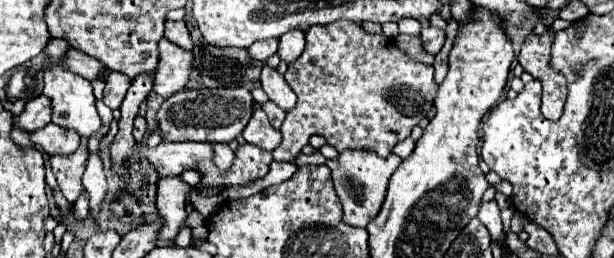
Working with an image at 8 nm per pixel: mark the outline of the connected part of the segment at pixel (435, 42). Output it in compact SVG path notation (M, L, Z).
M424 28L422 34L422 44L424 44L424 50L432 56L436 56L444 44L444 30L438 30L438 28Z

